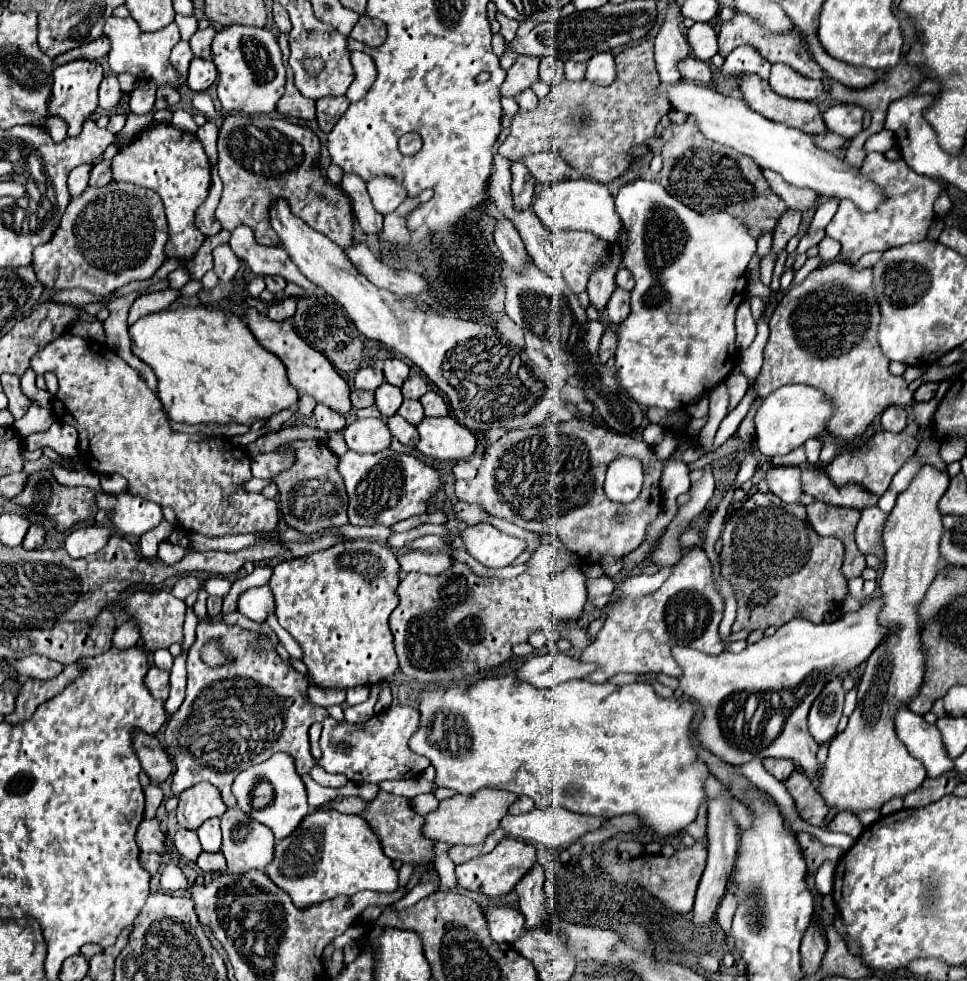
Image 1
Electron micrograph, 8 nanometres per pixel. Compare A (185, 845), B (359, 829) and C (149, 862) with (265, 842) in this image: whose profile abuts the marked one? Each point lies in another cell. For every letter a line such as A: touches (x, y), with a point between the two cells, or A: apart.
A: apart
B: touches (273, 857)
C: apart

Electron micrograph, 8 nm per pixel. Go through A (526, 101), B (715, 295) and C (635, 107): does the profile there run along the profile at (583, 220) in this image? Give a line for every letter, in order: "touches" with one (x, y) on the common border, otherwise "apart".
A: apart
B: touches (618, 214)
C: touches (595, 180)

